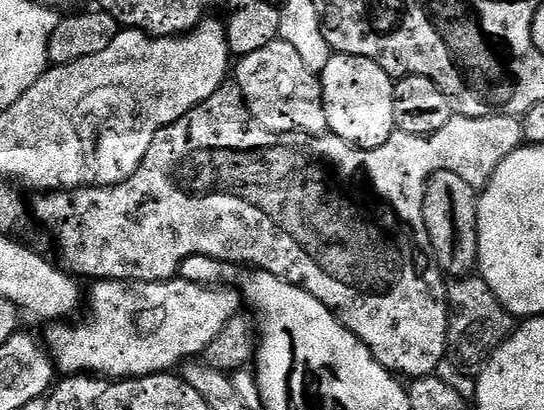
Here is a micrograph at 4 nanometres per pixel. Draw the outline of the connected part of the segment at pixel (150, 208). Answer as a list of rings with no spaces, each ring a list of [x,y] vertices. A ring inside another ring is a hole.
[[[225,82],[212,96],[205,98],[205,102],[193,106],[193,110],[189,110],[184,116],[177,118],[177,122],[173,122],[168,128],[162,128],[155,135],[153,146],[149,146],[149,154],[145,154],[141,166],[128,180],[104,188],[73,188],[52,192],[49,196],[51,204],[43,208],[43,220],[59,247],[58,259],[62,267],[76,277],[91,276],[92,281],[165,281],[178,277],[179,268],[190,256],[209,256],[231,266],[247,264],[243,266],[268,272],[313,294],[313,298],[324,304],[375,355],[375,360],[381,362],[381,366],[388,368],[396,377],[434,376],[440,371],[439,363],[447,356],[447,284],[429,251],[431,243],[423,217],[427,179],[441,170],[449,170],[453,174],[461,174],[461,178],[465,178],[469,186],[482,190],[493,178],[497,166],[501,166],[501,162],[505,162],[509,154],[524,147],[524,144],[523,126],[518,116],[469,118],[452,115],[450,122],[443,129],[437,130],[437,134],[414,136],[396,130],[389,142],[385,142],[385,146],[380,148],[356,148],[354,144],[330,134],[310,136],[304,132],[270,132],[252,118],[238,84]]]

